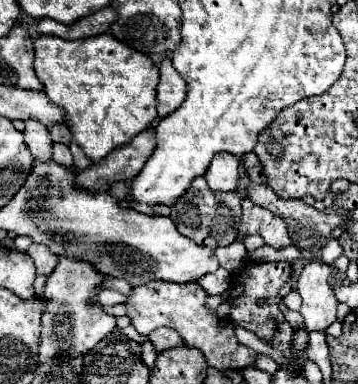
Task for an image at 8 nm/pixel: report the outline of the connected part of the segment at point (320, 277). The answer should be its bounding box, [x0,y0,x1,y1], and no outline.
[296,262,338,330]

